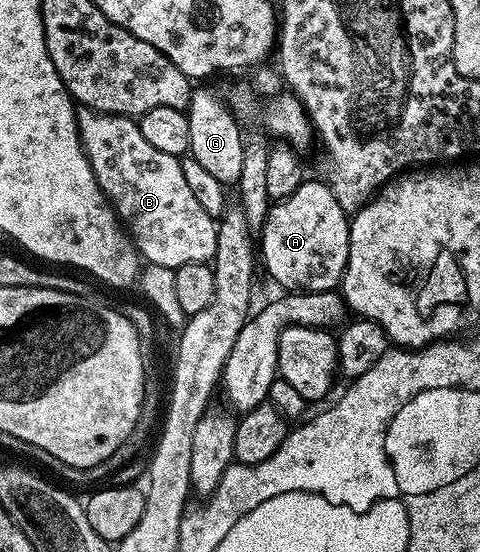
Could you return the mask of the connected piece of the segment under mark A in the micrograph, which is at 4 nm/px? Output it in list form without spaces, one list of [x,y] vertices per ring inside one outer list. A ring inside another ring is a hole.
[[[305,179],[297,191],[284,201],[276,201],[272,204],[263,220],[263,227],[257,237],[257,253],[261,258],[261,265],[267,268],[267,273],[282,288],[296,293],[330,293],[340,288],[343,272],[349,259],[349,235],[351,223],[349,215],[337,203],[331,188],[326,180],[311,181]]]

